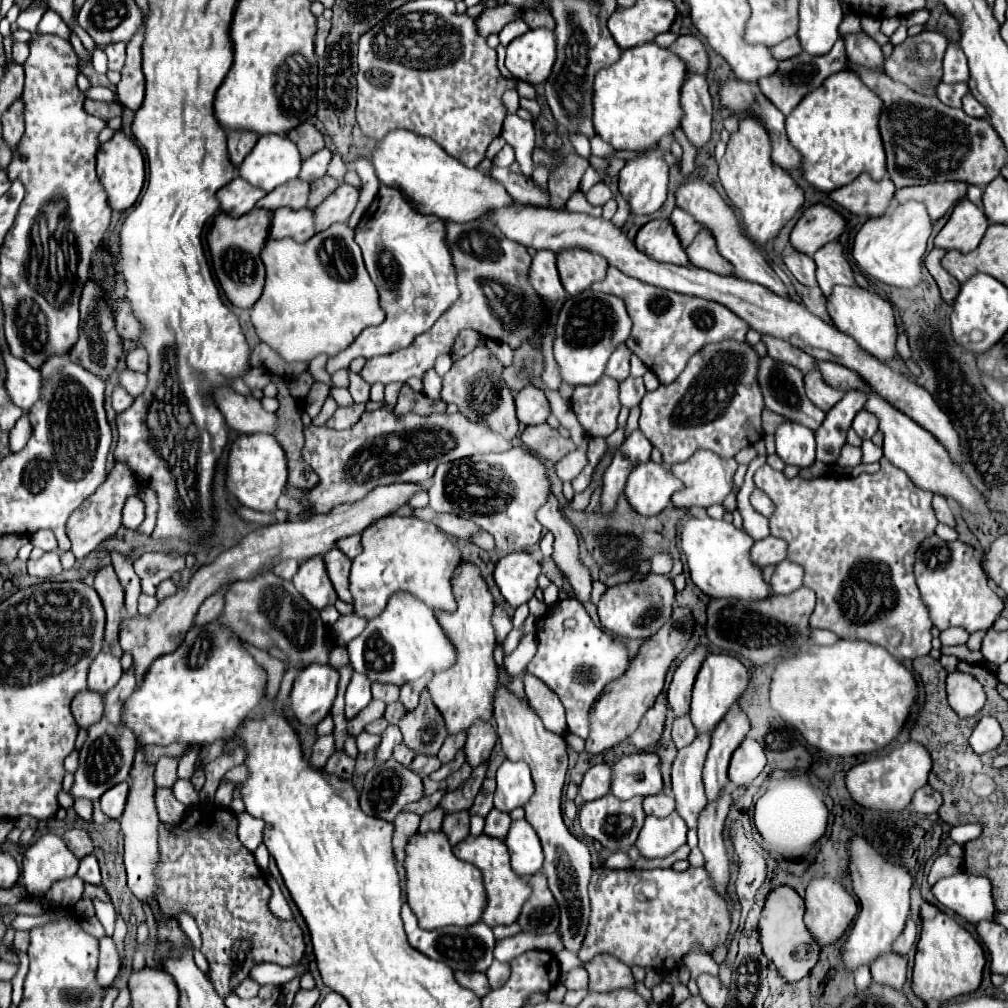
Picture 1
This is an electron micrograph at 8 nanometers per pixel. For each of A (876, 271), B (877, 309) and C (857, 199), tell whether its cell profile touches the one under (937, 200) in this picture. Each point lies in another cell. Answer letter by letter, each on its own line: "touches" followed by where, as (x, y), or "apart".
A: touches (919, 202)
B: apart
C: touches (892, 196)

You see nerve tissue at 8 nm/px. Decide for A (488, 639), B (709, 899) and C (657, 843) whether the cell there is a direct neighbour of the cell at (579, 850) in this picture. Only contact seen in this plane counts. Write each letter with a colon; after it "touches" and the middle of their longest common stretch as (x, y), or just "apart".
A: touches (494, 700)
B: touches (590, 909)
C: apart

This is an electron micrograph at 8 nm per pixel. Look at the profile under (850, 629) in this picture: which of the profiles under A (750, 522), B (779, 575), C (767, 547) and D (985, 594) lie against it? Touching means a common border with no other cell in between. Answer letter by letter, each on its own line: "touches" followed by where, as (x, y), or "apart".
A: touches (754, 474)
B: touches (798, 565)
C: touches (783, 540)
D: touches (916, 582)

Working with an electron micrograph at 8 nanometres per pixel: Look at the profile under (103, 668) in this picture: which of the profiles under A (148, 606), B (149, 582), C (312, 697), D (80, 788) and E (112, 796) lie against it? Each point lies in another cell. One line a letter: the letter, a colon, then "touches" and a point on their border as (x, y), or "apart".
A: apart
B: apart
C: apart
D: touches (116, 684)
E: apart

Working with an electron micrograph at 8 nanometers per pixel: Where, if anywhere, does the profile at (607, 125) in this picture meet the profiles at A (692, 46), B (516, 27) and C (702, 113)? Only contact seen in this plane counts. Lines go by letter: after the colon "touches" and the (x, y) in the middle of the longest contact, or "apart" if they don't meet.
A: touches (678, 57)
B: apart
C: touches (679, 98)

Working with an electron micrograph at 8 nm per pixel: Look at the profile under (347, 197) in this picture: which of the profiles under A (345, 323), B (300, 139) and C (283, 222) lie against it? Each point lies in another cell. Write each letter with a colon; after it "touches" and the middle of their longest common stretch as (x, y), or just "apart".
A: touches (330, 226)
B: apart
C: touches (314, 221)

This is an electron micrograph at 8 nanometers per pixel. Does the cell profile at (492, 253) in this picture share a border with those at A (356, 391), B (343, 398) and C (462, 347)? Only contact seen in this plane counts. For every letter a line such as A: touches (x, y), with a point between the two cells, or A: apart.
A: touches (364, 379)
B: apart
C: touches (461, 331)

